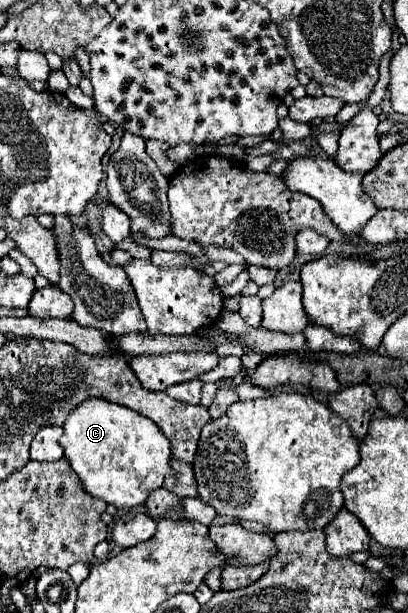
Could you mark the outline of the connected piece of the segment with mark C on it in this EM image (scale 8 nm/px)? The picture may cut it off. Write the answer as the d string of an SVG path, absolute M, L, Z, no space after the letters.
M85 399L65 421L63 425L65 433L59 439L61 447L65 449L65 459L69 461L71 469L81 479L83 491L103 499L105 503L115 505L121 511L139 507L145 503L145 499L151 495L151 491L159 489L165 481L165 477L171 473L169 461L171 461L171 445L160 429L147 417L137 415L135 411L129 411L127 407L121 407L117 403L101 401L101 399Z

